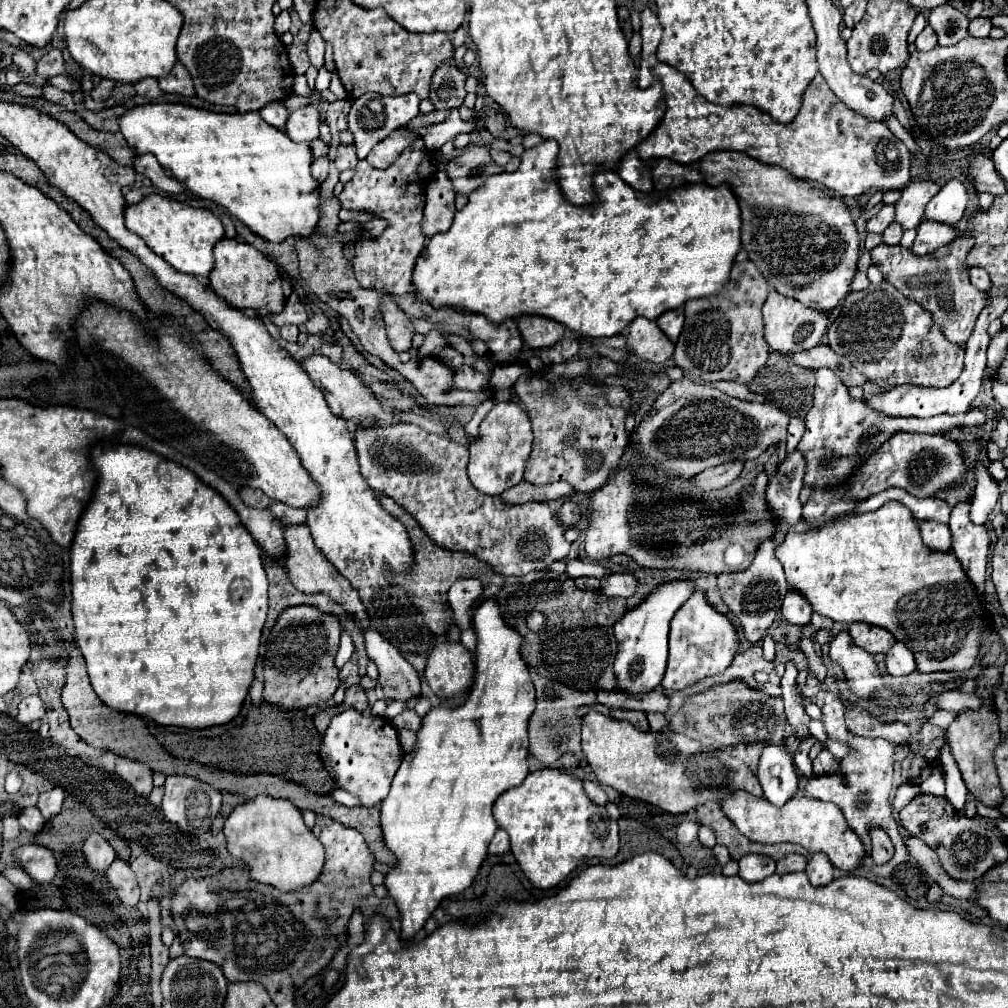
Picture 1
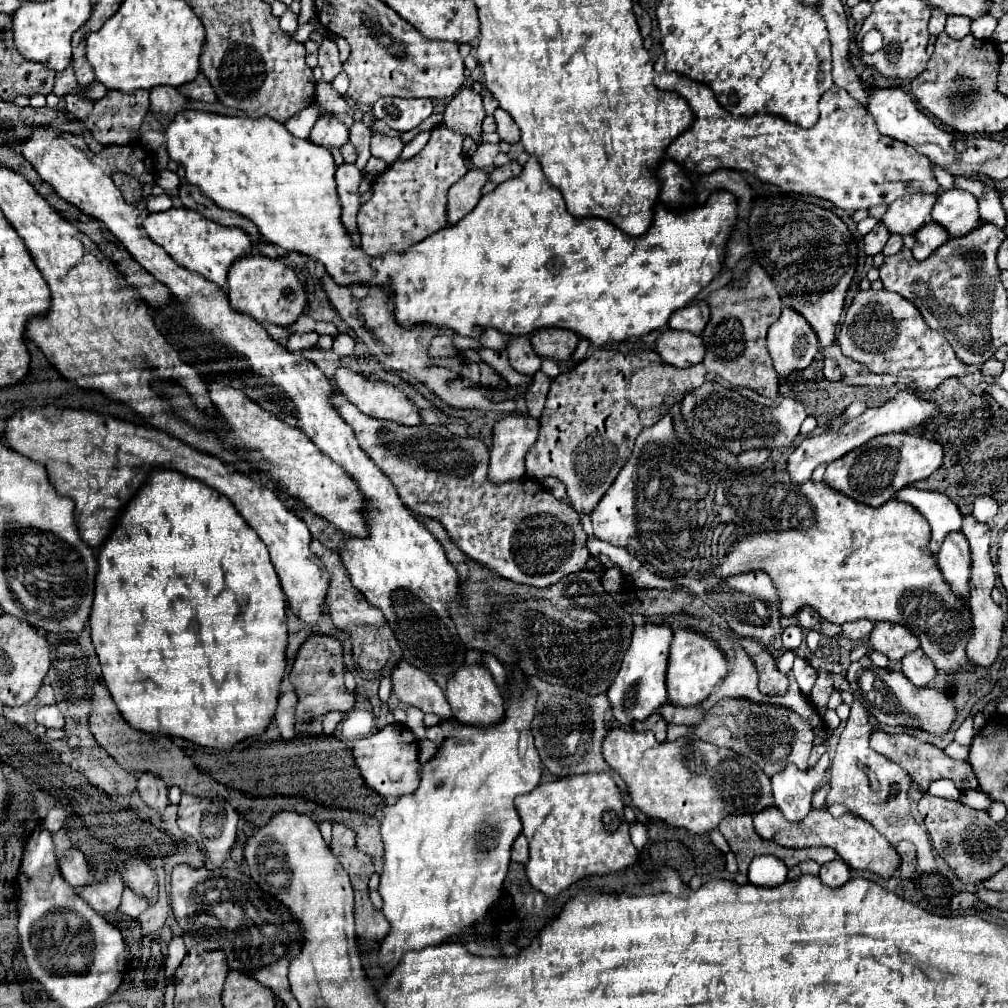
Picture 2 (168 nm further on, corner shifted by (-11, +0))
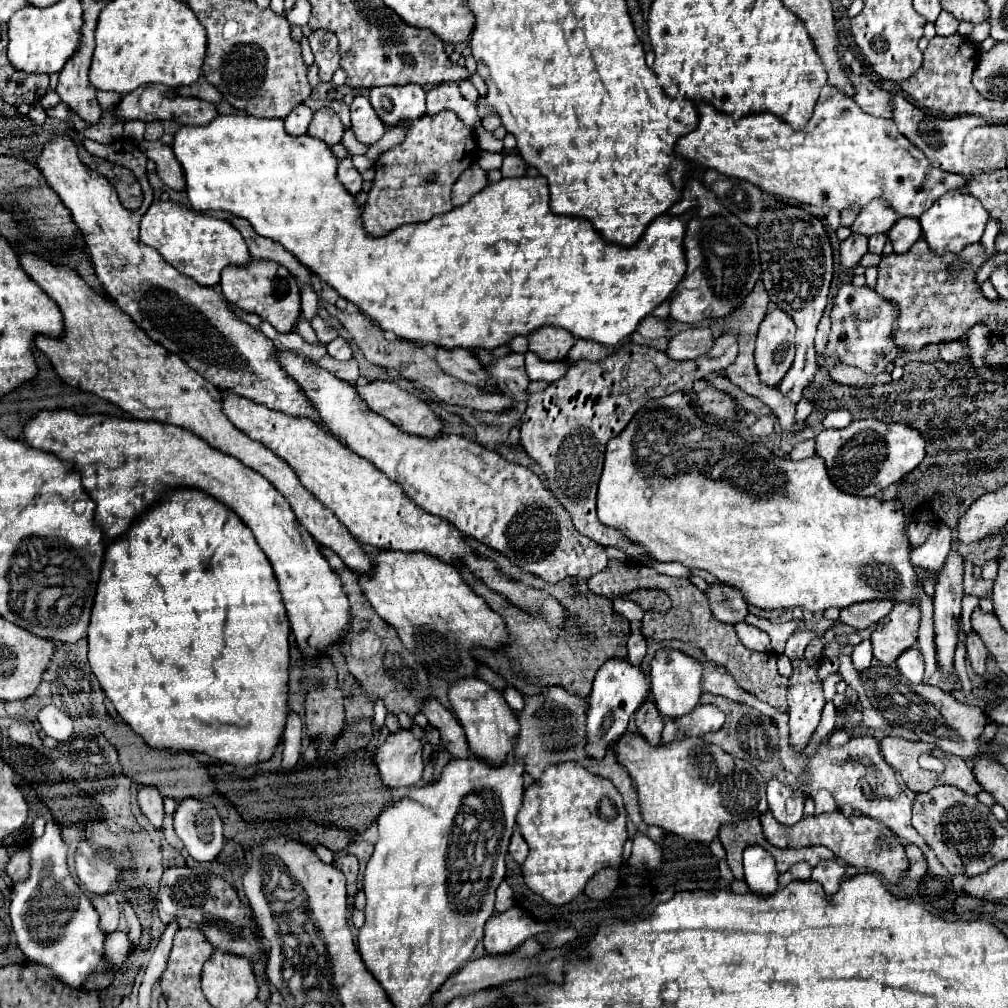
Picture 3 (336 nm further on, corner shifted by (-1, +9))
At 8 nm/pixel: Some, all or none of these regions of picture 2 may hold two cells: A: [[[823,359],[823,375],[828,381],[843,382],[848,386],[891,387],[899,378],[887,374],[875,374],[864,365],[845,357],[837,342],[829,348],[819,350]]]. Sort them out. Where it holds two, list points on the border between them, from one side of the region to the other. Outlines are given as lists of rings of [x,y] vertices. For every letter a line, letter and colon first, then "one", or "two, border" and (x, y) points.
A: two, border (822, 358), (830, 356), (837, 363), (842, 381)

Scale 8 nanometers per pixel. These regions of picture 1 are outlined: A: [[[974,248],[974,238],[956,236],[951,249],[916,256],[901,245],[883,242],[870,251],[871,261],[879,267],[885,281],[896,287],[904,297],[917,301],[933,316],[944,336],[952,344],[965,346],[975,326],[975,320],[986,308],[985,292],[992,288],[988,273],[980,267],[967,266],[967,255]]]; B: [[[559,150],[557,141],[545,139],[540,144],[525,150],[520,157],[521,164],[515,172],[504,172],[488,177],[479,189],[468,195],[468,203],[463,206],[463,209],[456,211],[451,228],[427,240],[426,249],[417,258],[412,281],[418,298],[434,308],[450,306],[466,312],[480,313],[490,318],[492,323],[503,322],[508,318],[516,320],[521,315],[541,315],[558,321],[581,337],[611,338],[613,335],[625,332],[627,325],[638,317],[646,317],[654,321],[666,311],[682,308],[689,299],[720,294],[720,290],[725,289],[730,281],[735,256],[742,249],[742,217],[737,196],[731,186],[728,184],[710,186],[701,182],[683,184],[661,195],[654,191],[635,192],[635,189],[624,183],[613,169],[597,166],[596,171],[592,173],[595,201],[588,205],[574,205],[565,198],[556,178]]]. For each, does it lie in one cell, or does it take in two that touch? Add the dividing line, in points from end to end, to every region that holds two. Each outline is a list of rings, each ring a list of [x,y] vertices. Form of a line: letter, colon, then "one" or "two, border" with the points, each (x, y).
A: two, border (970, 268), (967, 271), (969, 281), (984, 292)
B: one

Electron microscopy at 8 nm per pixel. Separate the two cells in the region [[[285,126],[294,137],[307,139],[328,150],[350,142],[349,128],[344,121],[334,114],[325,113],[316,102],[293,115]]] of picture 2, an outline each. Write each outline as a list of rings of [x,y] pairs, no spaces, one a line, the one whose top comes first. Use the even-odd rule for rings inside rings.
[[[314,102],[312,105],[309,105],[309,107],[293,115],[291,119],[288,119],[285,123],[286,129],[288,129],[288,132],[292,133],[294,137],[309,140],[314,124],[317,123],[323,113],[324,111],[321,107]]]
[[[323,113],[314,124],[309,136],[309,141],[328,150],[341,148],[350,142],[349,128],[340,117],[330,113]]]

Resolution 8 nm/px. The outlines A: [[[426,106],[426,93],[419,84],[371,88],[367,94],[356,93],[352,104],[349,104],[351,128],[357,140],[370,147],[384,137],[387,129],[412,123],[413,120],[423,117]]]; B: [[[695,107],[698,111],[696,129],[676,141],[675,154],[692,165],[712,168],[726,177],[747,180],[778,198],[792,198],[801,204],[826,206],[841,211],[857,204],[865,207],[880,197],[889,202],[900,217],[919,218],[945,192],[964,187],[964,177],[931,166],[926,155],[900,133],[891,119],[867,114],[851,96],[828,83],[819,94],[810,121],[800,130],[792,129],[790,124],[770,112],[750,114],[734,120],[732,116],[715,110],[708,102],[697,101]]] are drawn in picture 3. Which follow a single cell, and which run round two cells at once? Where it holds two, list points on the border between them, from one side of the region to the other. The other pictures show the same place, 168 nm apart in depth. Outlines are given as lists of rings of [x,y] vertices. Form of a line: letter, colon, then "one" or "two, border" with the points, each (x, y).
A: two, border (367, 93), (371, 107), (387, 128)
B: one

